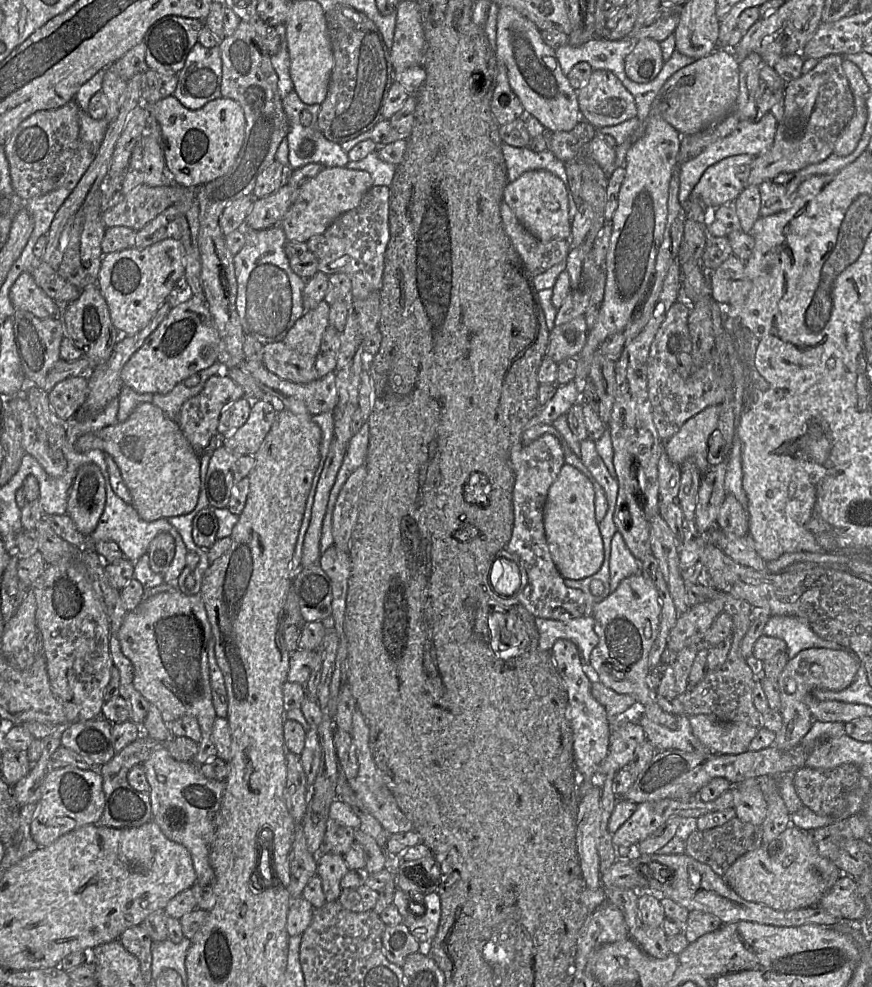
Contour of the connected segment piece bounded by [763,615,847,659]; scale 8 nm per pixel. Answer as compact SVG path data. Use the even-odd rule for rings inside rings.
M771 616L763 629L763 635L784 640L789 659L809 648L847 650L835 642L819 637L805 620L794 616Z

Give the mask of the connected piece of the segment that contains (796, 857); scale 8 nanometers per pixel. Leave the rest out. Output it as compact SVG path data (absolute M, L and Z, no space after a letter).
M790 825L769 844L740 856L728 868L723 879L749 902L789 911L817 905L841 875L832 861L819 855L809 831Z

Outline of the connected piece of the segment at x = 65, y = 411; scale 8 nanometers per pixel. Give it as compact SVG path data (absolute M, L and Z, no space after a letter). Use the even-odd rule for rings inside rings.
M69 377L55 385L48 393L48 399L58 418L67 423L83 405L87 393L86 377Z

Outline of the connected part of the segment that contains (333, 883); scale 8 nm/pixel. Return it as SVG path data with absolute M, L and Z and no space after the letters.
M329 851L318 855L317 875L322 880L323 892L327 902L337 901L341 895L341 881L349 871L343 855Z

